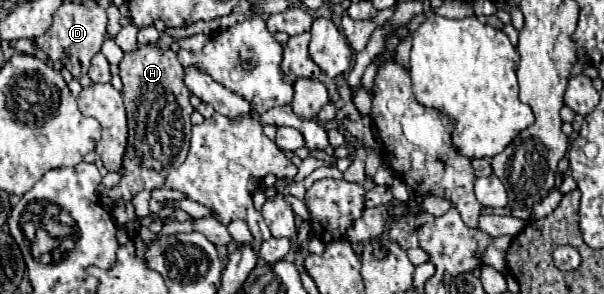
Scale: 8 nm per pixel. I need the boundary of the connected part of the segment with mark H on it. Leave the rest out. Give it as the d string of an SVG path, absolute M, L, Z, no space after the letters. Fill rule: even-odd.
M138 45L136 51L124 53L124 59L120 61L120 77L124 83L122 97L128 113L128 141L132 147L126 147L122 179L108 191L108 197L112 201L118 201L120 197L126 199L124 209L112 211L116 223L124 225L136 219L130 203L132 195L142 189L162 187L168 171L186 159L192 127L190 115L194 109L190 105L190 89L184 85L184 67L170 49L164 51L156 45Z

